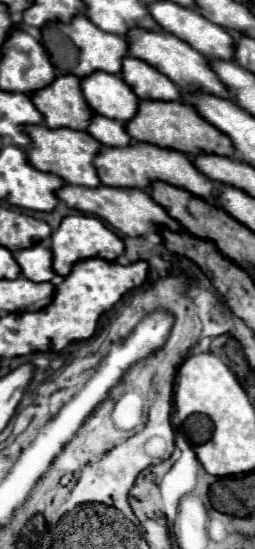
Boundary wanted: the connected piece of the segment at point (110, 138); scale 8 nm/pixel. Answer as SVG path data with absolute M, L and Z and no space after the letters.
M95 115L95 119L89 125L89 133L101 141L105 147L109 145L131 145L133 137L129 137L129 133L125 133L125 123L119 123L115 119L109 117L101 117Z

